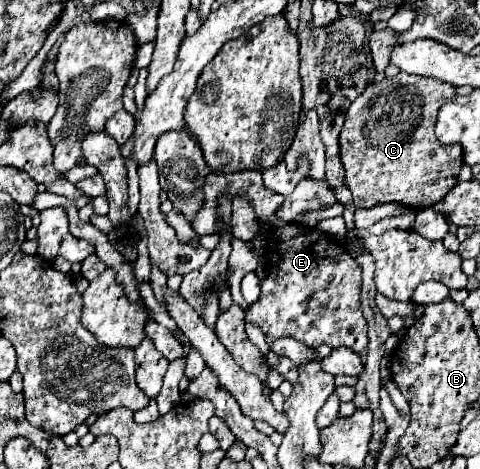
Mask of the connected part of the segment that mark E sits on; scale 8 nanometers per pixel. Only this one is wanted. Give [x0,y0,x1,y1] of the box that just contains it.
[191,172,369,352]

